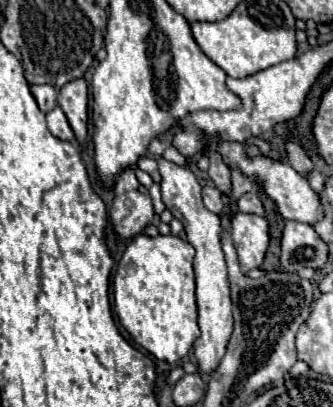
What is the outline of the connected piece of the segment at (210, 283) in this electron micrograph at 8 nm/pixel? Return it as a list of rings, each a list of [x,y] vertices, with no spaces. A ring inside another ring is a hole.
[[[164,157],[158,159],[158,169],[162,175],[162,201],[166,209],[184,225],[188,243],[196,249],[194,257],[194,273],[196,273],[196,303],[198,303],[198,327],[200,337],[194,343],[194,355],[198,359],[198,367],[206,373],[212,373],[220,359],[226,353],[228,339],[232,335],[232,301],[230,301],[230,285],[228,285],[228,269],[222,251],[222,225],[220,217],[204,209],[202,203],[202,187],[196,175],[190,169],[184,169]]]

